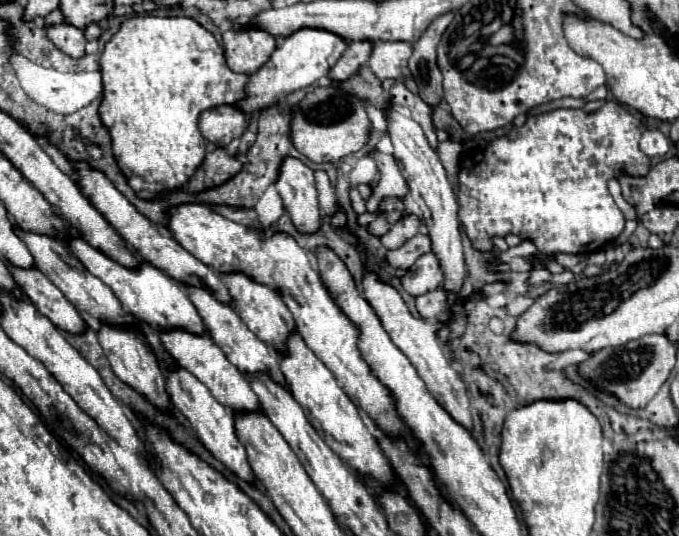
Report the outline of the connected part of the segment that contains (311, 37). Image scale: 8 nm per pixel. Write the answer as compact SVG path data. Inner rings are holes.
M302 28L302 30L294 32L292 36L282 40L278 44L278 48L274 50L272 58L256 74L252 74L248 78L246 98L242 98L242 102L236 102L236 106L246 114L258 114L264 108L270 108L272 104L276 104L280 98L315 84L322 76L328 76L330 68L344 54L346 46L348 44L340 36L330 34L326 30Z

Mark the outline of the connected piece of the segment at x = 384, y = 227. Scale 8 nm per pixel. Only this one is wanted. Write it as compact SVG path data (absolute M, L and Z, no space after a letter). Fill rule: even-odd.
M376 218L374 222L368 224L368 232L374 236L384 236L390 230L390 224L384 218Z

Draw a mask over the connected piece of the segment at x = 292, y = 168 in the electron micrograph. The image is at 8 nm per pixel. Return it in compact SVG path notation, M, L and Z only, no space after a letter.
M286 158L280 168L276 190L298 232L310 234L320 230L322 214L318 208L314 172L306 164L296 158Z

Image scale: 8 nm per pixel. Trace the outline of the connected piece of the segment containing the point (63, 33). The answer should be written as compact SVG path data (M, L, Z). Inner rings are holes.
M58 24L58 26L48 26L46 34L56 44L56 48L62 50L64 54L68 54L72 58L84 56L86 38L84 38L84 32L80 28L70 26L70 24Z

